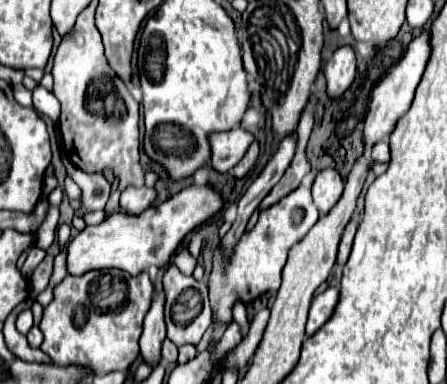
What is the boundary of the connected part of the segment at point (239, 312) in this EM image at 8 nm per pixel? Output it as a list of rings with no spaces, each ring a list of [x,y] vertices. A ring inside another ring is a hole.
[[[239,301],[235,303],[233,308],[233,320],[240,325],[242,329],[242,336],[245,337],[250,325],[246,313],[246,306]]]

